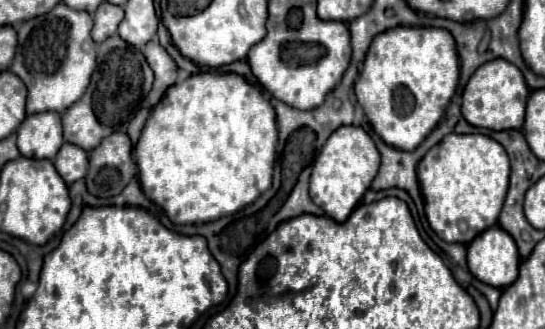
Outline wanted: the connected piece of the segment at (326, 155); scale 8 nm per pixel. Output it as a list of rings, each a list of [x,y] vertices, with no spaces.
[[[339,126],[325,142],[311,172],[311,200],[319,204],[327,216],[343,222],[361,202],[379,170],[379,150],[361,126]]]

